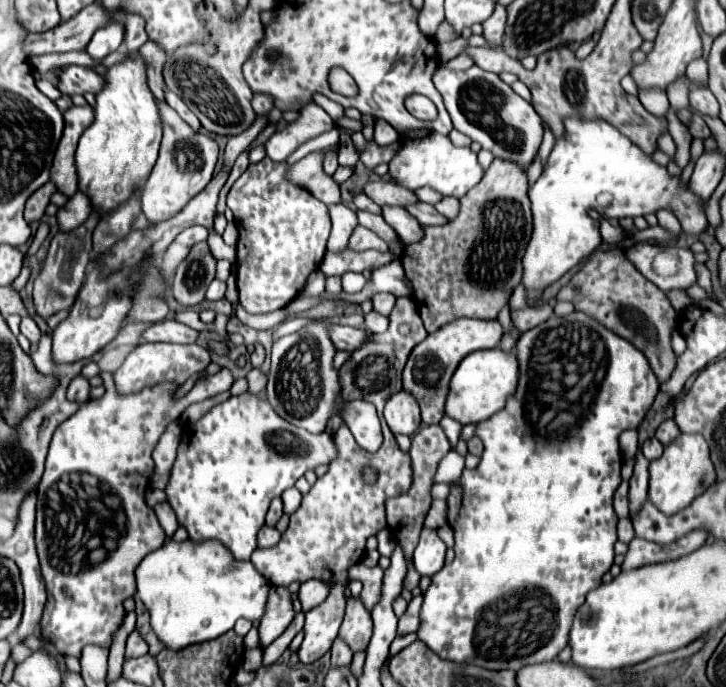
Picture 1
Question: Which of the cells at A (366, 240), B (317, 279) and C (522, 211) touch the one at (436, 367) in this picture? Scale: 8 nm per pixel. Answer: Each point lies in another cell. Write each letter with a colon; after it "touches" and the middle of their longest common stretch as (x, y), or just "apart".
A: apart
B: apart
C: touches (460, 318)

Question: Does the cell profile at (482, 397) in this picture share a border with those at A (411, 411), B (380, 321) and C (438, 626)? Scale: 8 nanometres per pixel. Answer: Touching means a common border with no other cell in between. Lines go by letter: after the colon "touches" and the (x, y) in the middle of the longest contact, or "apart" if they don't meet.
A: apart
B: apart
C: touches (510, 396)

